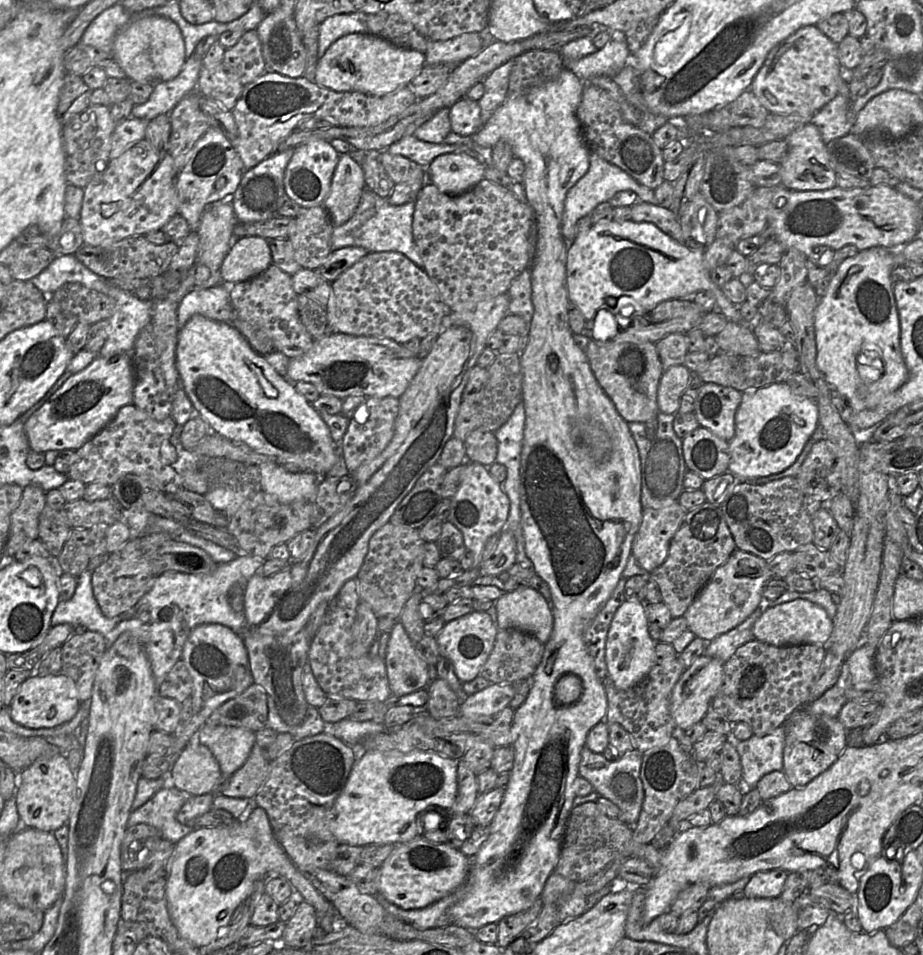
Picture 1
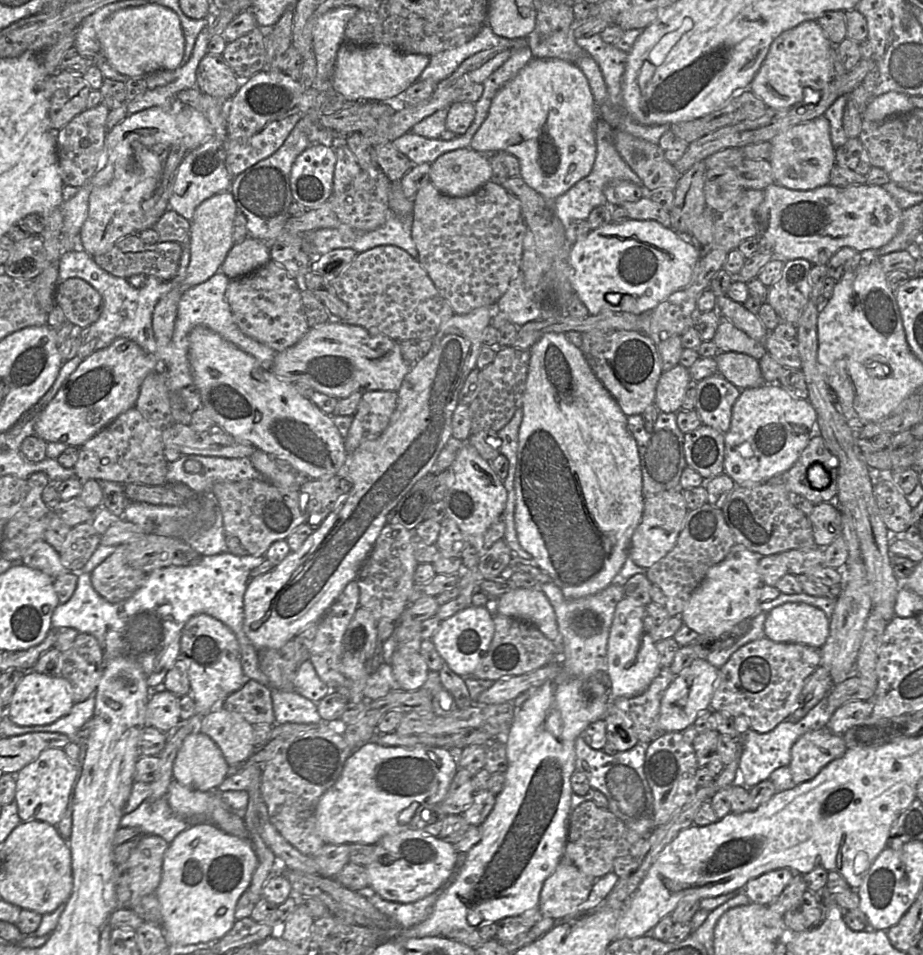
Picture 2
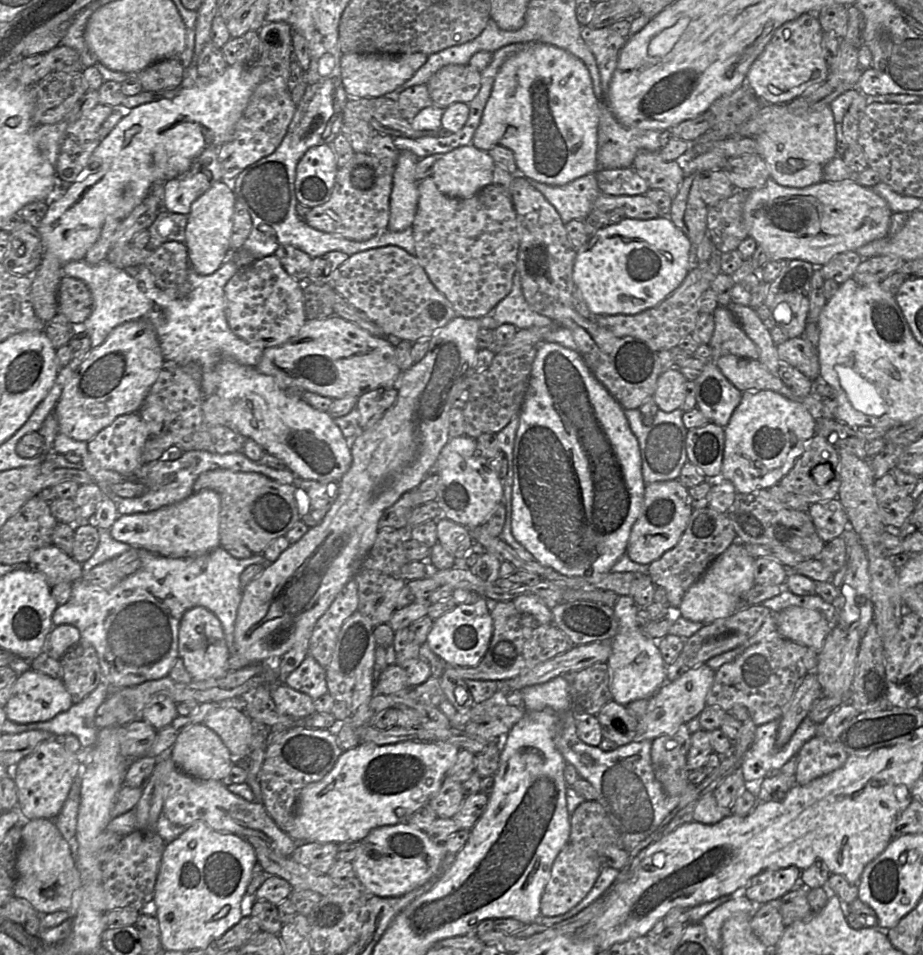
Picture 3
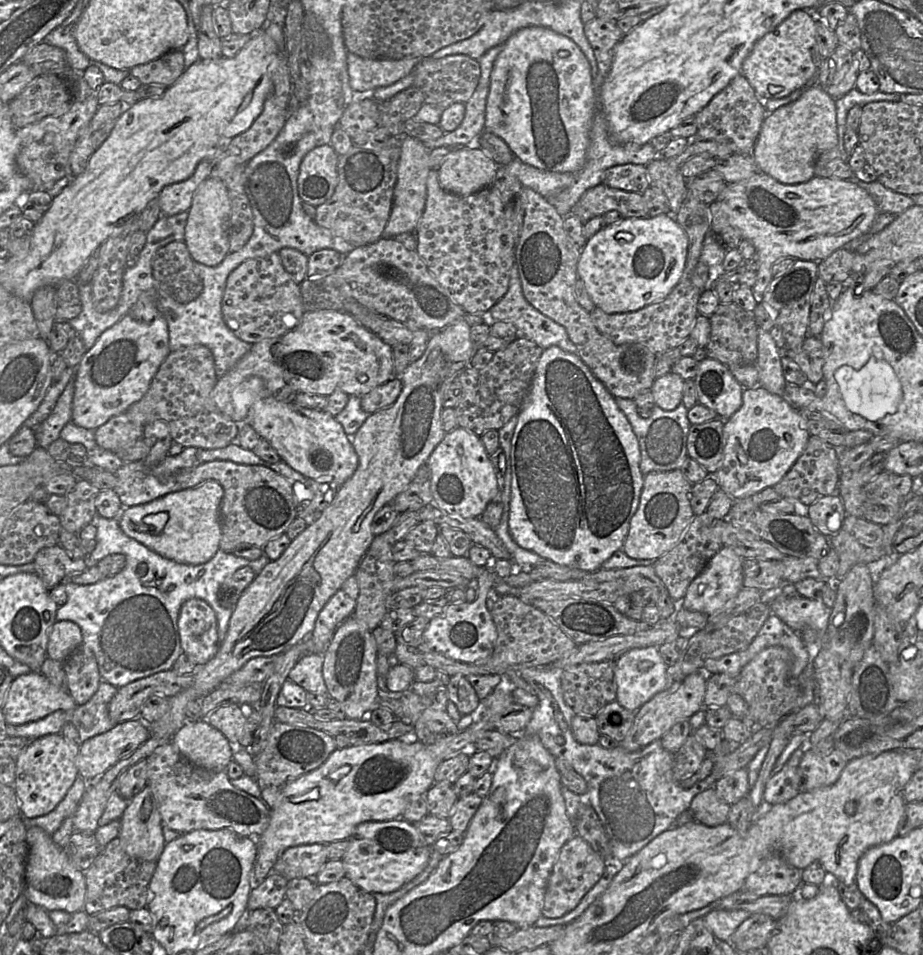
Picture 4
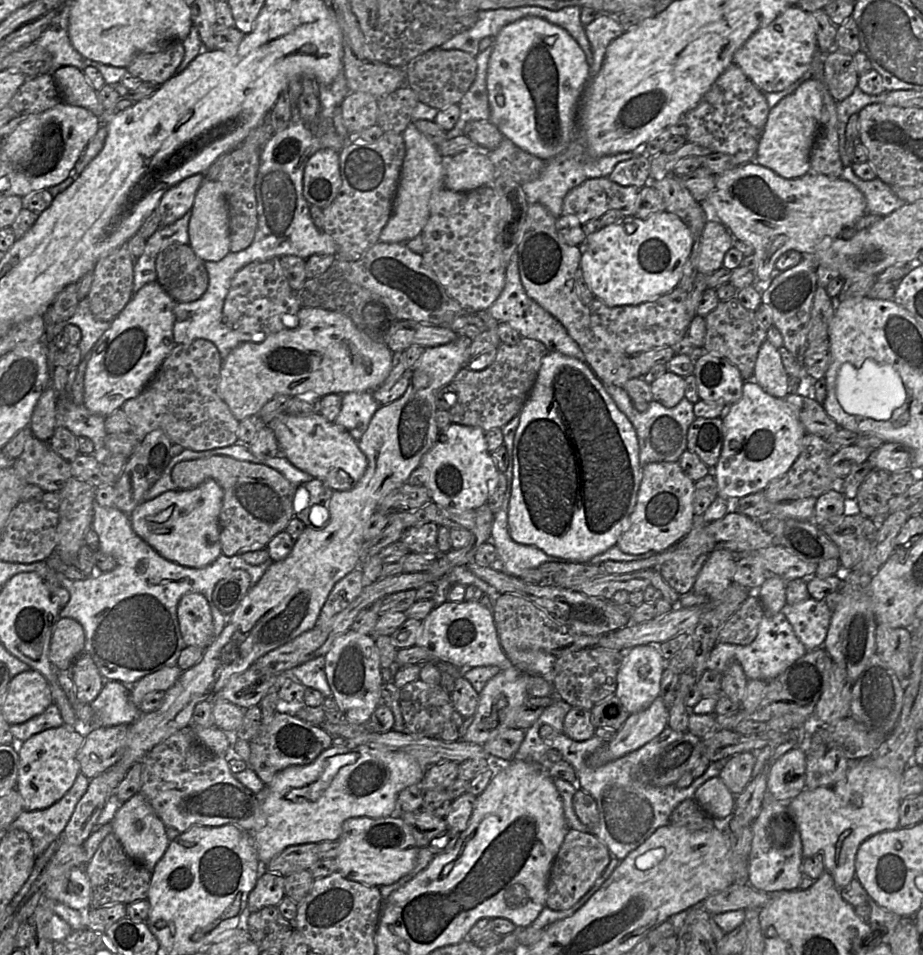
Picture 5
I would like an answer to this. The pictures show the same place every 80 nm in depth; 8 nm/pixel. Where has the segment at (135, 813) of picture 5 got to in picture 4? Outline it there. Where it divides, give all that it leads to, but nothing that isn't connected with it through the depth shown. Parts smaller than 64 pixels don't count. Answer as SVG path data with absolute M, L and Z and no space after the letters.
M149 786L130 800L120 821L118 838L126 853L135 858L157 862L166 842L158 803Z

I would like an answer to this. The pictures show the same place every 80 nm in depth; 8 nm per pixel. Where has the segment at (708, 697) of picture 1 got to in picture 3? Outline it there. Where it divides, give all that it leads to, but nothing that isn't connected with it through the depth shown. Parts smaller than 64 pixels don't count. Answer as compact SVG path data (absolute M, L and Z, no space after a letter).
M706 663L689 669L678 679L666 681L649 699L645 714L638 719L635 740L654 740L673 733L681 724L698 717L707 706L706 697L714 681L715 671Z

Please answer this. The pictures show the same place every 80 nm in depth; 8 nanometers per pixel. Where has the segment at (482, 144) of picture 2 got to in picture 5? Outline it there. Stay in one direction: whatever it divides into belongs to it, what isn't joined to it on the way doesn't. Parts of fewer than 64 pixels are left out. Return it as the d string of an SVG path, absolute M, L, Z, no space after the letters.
M527 16L505 25L494 37L487 69L489 120L522 150L547 161L564 152L578 132L578 110L590 79L590 66L577 41L545 19Z

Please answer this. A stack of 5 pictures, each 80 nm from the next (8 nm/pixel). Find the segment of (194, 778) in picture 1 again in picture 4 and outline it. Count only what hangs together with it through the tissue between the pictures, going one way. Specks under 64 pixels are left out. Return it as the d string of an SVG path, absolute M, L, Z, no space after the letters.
M188 720L172 742L189 763L211 772L226 771L233 760L232 744L207 721Z

